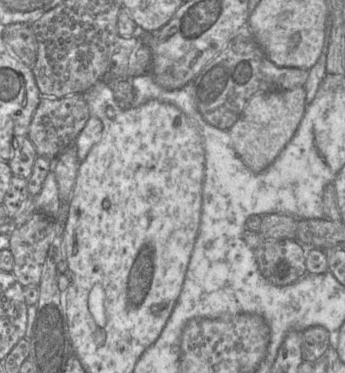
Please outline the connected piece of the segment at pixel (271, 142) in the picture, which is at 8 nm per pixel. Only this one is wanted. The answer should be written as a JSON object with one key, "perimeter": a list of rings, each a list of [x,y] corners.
{"perimeter":[[[304,87],[261,92],[250,98],[228,130],[234,150],[249,170],[260,173],[276,159],[295,134],[306,107]]]}

